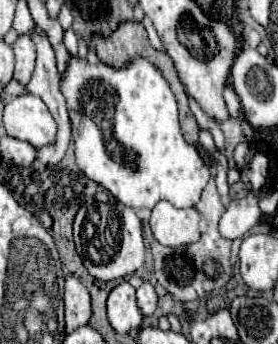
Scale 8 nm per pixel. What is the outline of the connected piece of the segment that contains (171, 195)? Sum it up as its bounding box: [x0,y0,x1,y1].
[59,54,211,210]

